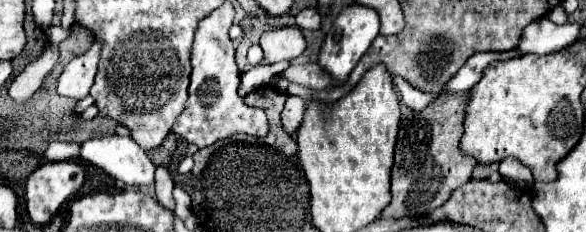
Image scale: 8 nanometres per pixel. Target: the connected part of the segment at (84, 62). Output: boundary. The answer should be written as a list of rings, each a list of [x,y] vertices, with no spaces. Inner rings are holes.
[[[95,41],[87,53],[73,59],[65,67],[65,71],[59,77],[59,87],[57,87],[57,91],[61,95],[71,97],[75,101],[85,99],[89,95],[89,89],[91,89],[95,73],[97,73],[99,49],[101,49],[101,45],[97,45],[97,41]]]

